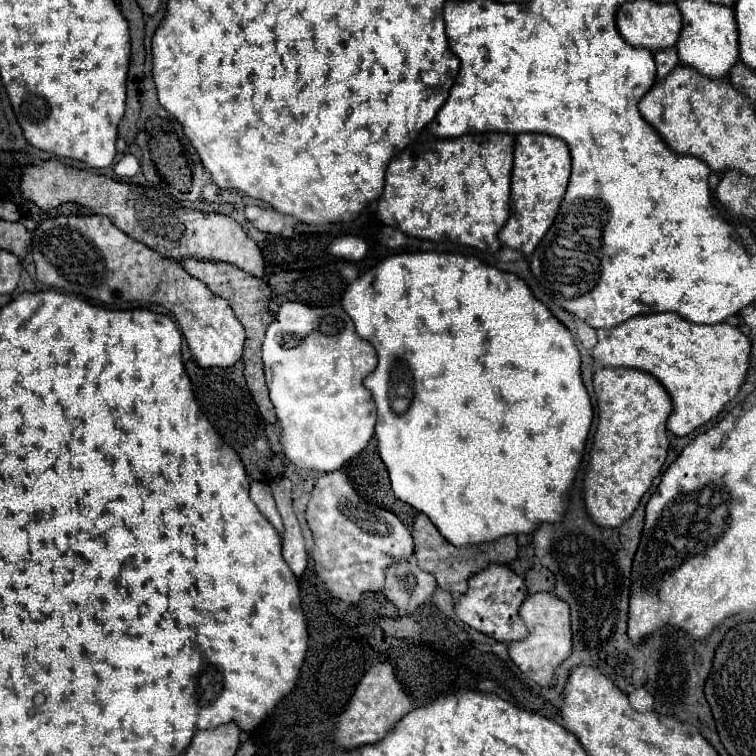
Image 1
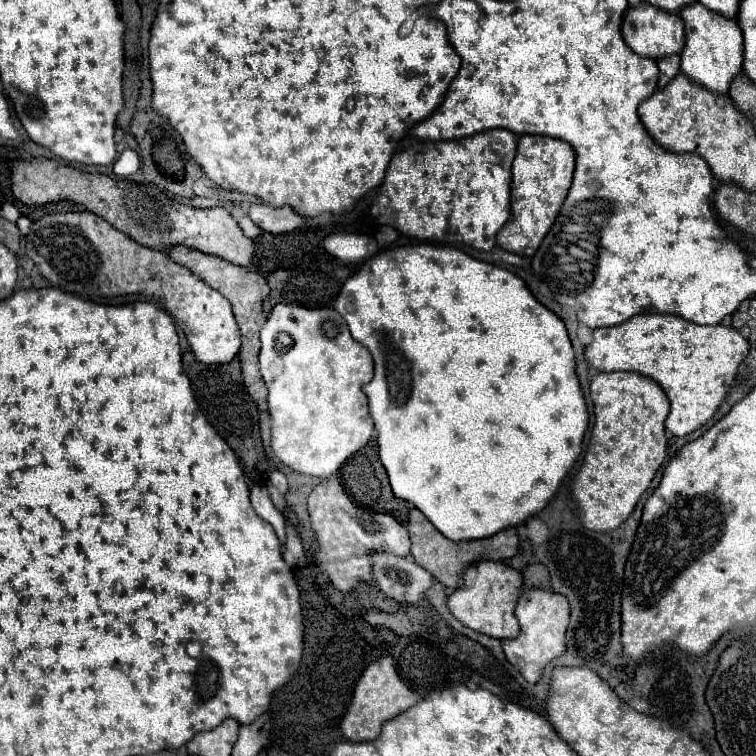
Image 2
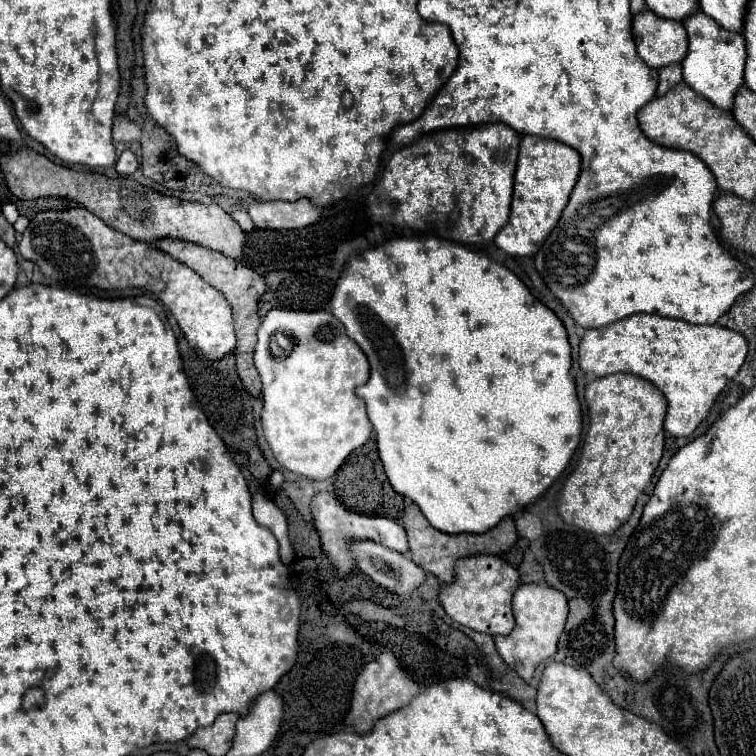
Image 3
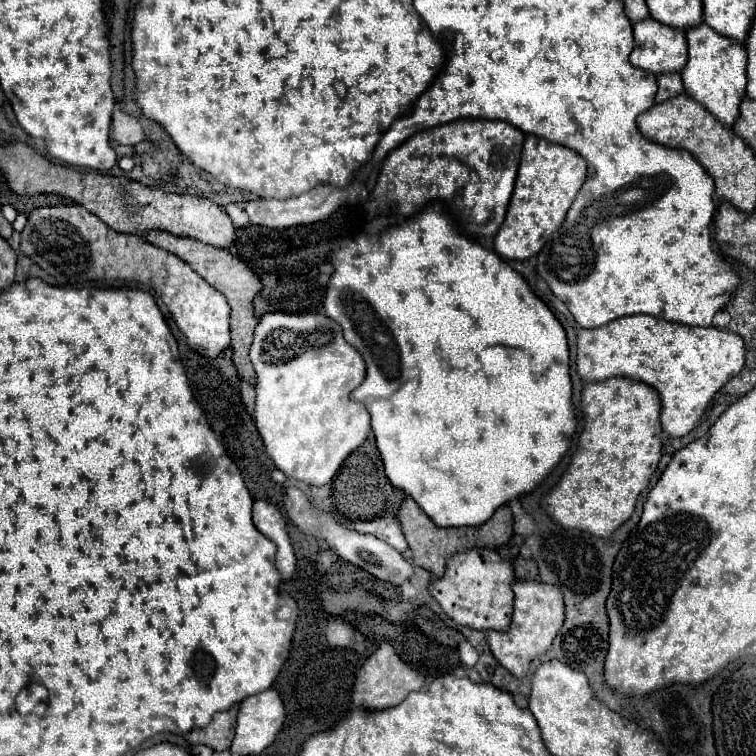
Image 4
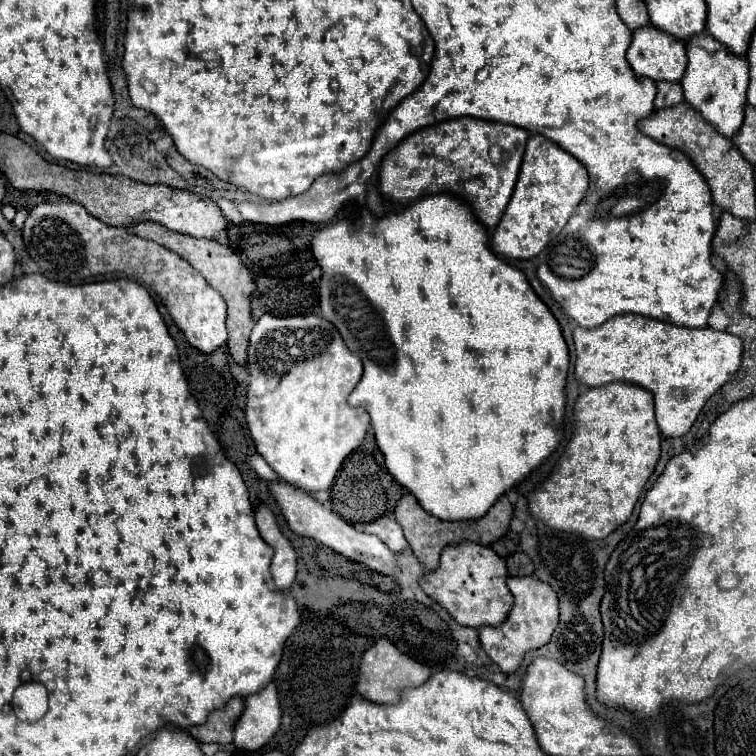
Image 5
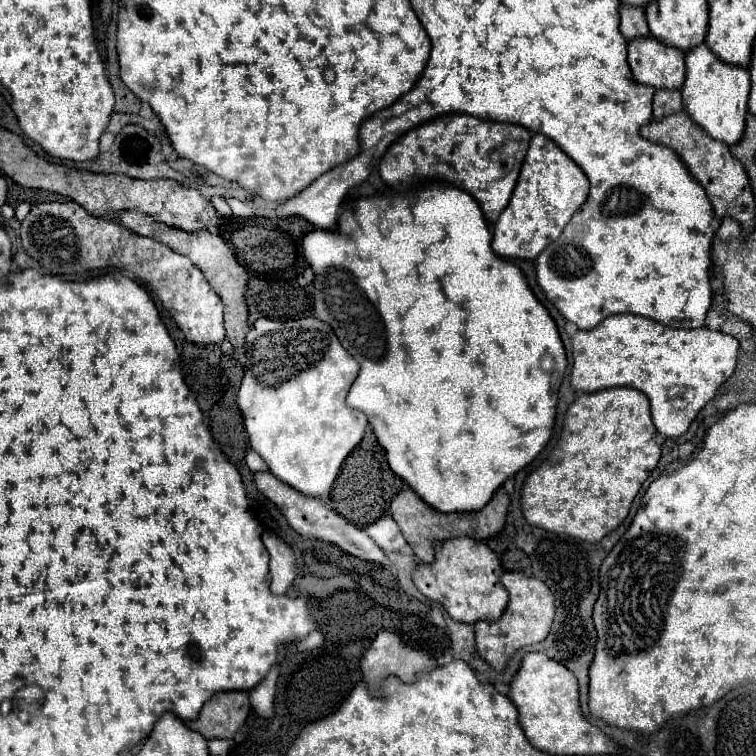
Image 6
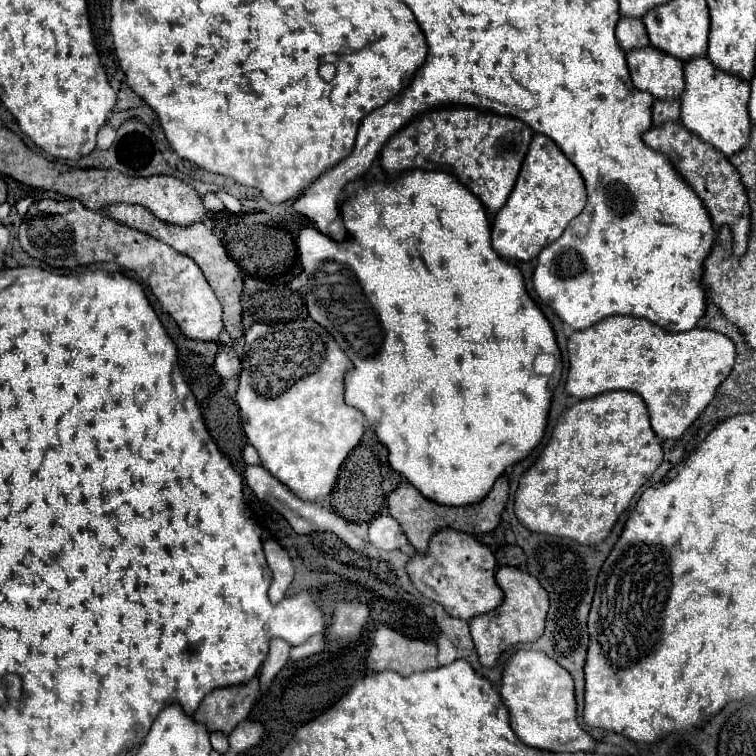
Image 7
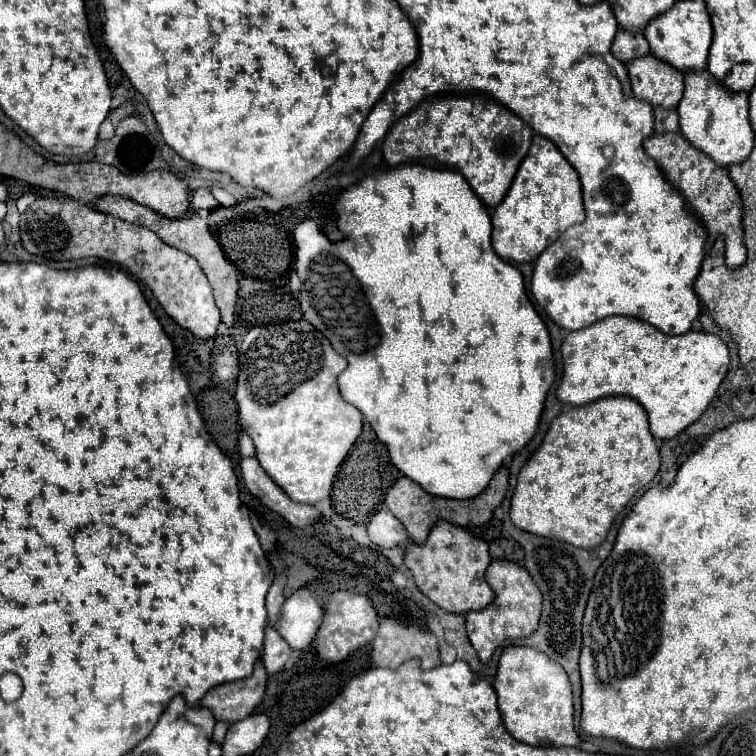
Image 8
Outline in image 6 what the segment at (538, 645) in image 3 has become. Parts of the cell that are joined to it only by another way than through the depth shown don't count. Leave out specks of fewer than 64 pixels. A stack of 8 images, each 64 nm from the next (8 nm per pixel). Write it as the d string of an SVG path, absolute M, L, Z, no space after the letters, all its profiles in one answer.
M504 572L502 584L510 592L508 608L504 610L502 618L496 622L476 622L476 648L484 660L488 660L496 670L506 668L510 658L516 650L538 644L544 640L552 628L552 616L554 616L554 600L552 592L542 580L536 580L534 576L526 576L522 572Z

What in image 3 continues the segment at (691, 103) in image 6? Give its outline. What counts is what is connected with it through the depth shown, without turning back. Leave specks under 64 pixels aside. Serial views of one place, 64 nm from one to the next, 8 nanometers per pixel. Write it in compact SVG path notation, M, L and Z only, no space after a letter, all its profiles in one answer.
M696 12L692 20L684 20L684 26L688 32L688 54L682 62L684 82L694 92L700 92L714 106L732 110L734 94L744 84L744 36L736 36L736 32L724 32L724 28L720 28L720 24L712 24L712 20L704 16L704 12Z

